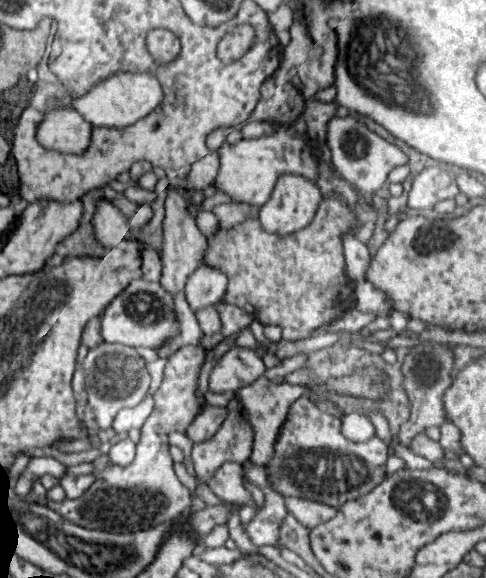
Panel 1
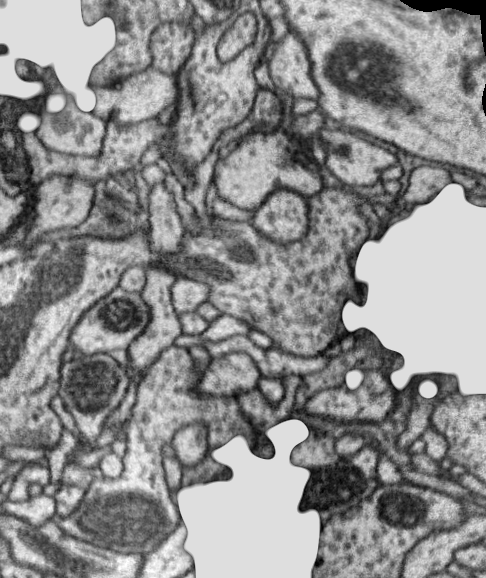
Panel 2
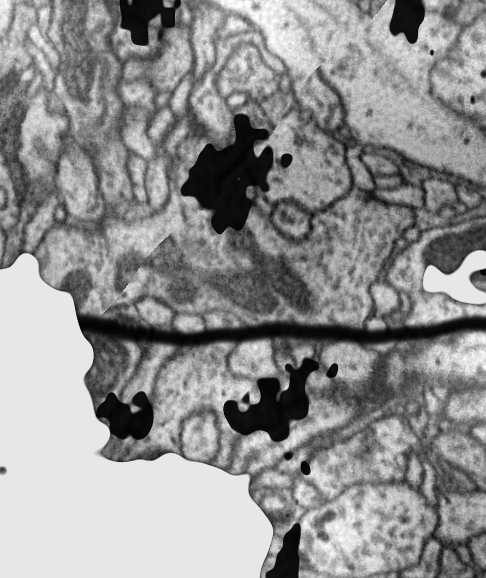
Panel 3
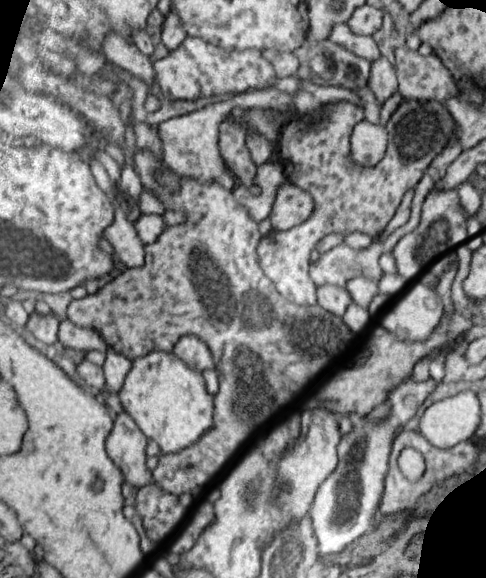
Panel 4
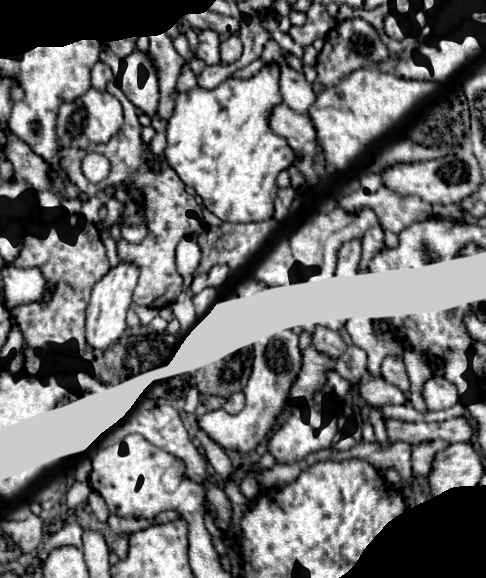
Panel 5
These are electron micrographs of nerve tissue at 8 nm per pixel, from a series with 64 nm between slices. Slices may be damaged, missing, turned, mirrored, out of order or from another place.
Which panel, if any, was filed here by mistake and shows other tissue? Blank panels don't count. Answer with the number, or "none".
5

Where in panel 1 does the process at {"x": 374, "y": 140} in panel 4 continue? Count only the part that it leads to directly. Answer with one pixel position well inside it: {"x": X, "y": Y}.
{"x": 213, "y": 417}

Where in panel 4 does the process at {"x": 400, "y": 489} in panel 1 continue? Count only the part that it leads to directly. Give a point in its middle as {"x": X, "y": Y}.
{"x": 230, "y": 6}

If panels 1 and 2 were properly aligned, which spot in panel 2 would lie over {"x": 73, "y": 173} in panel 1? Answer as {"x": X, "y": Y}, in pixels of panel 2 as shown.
{"x": 80, "y": 165}

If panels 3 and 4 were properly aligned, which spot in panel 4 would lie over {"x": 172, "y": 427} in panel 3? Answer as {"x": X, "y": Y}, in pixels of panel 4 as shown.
{"x": 385, "y": 171}

